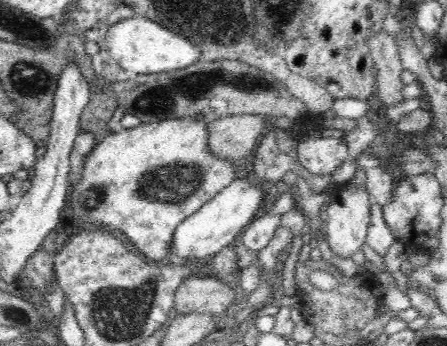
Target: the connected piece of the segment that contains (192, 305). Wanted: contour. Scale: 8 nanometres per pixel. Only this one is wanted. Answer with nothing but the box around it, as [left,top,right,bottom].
[172,276,236,315]

